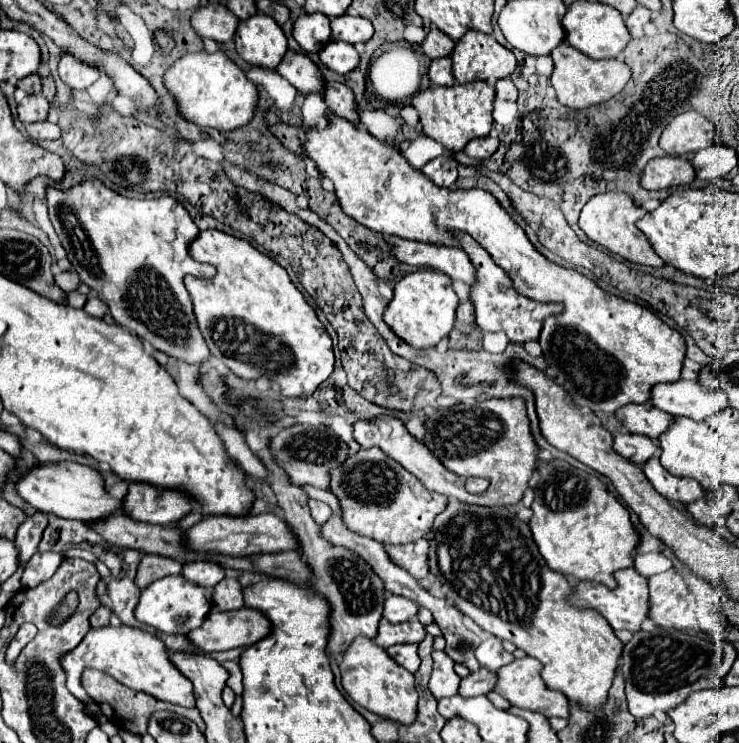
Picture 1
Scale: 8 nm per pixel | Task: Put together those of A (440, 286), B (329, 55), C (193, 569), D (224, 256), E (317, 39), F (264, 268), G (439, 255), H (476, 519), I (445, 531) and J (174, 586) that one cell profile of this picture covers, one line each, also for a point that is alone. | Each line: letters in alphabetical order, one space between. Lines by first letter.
A
B
C
D F
E
G
H I
J

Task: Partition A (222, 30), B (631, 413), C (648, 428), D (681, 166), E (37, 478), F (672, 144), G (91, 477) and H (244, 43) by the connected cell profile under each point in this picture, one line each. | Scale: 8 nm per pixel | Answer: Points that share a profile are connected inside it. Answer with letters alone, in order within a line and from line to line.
A
B C
D
E G
F
H

